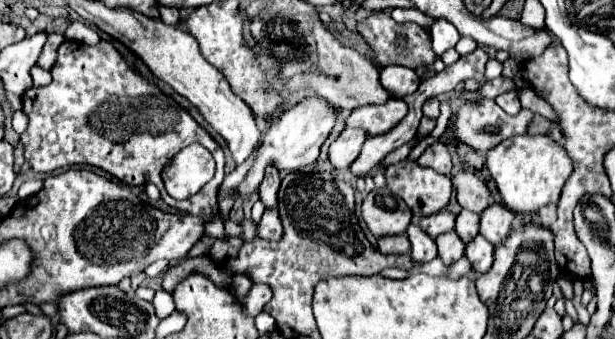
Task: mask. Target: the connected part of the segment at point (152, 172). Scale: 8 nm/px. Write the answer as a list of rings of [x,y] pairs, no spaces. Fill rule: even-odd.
[[[65,40],[59,46],[51,76],[51,84],[29,88],[21,96],[23,112],[29,118],[21,142],[25,144],[25,158],[35,172],[53,172],[69,164],[89,164],[103,168],[125,184],[143,186],[153,182],[161,190],[161,200],[165,204],[207,218],[207,234],[213,238],[227,238],[217,206],[217,190],[223,182],[225,166],[221,146],[213,152],[217,162],[213,180],[195,196],[189,200],[175,200],[163,188],[163,166],[167,166],[179,150],[197,142],[199,134],[205,132],[185,108],[177,106],[157,84],[141,76],[109,40],[101,40],[97,46]]]

